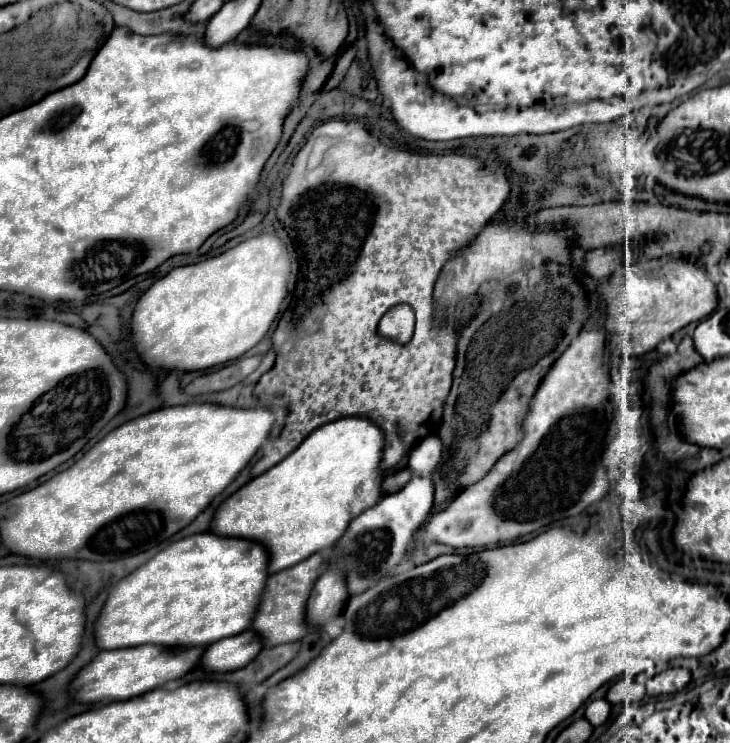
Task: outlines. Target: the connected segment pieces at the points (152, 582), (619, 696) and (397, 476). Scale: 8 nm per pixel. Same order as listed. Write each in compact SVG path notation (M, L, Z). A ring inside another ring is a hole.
M210 531L184 537L158 551L150 561L120 579L108 593L106 603L94 621L94 643L98 649L114 651L140 645L164 647L204 647L246 631L260 603L264 581L268 579L268 553L262 545L244 539L218 537Z
M618 679L610 689L606 699L610 703L624 703L624 701L640 701L644 697L644 689L638 687L630 679ZM634 697L634 699L632 699Z
M402 469L402 471L398 471L398 473L394 473L394 475L388 475L386 479L384 479L384 483L382 483L382 491L388 495L388 493L396 493L396 491L400 491L408 481L410 481L410 477L412 477L412 471L410 469Z

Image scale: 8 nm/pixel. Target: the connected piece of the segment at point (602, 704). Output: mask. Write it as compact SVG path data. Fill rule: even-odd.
M596 699L586 707L586 719L592 725L602 725L610 715L610 703L606 699Z

